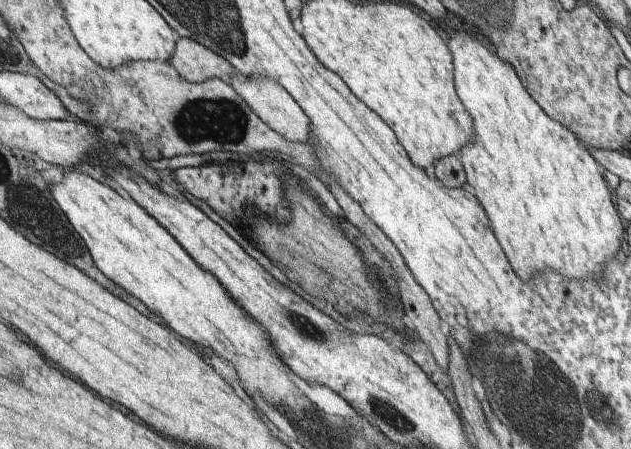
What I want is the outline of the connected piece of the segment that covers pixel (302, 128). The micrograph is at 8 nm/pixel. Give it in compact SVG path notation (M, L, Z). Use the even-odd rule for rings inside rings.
M241 75L226 79L233 85L244 98L246 102L255 110L255 112L269 125L272 126L281 137L288 138L292 142L309 143L310 141L310 119L303 111L303 108L289 95L289 92L271 78L245 78L241 81Z

